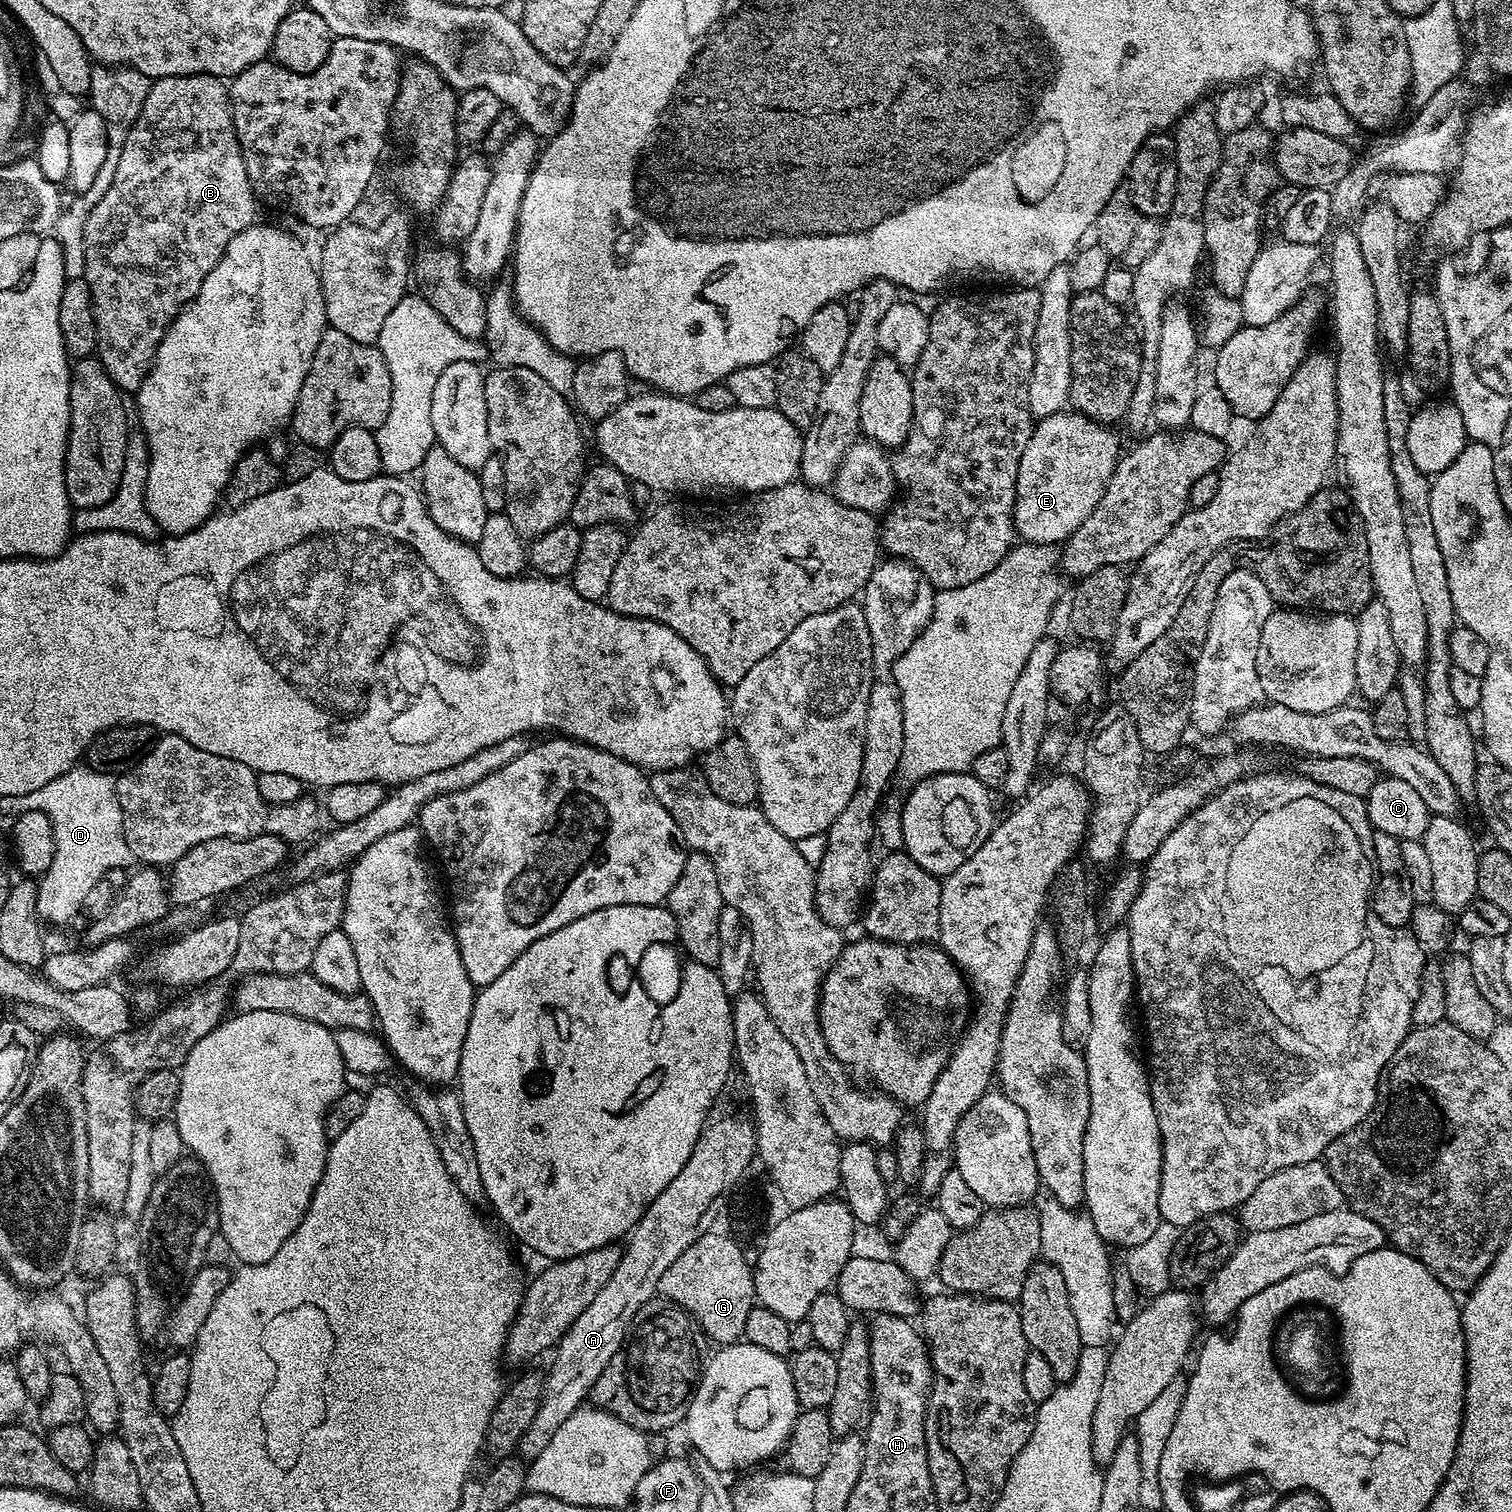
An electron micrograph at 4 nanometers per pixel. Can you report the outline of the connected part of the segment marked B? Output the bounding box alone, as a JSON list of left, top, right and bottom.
[84,74,257,394]

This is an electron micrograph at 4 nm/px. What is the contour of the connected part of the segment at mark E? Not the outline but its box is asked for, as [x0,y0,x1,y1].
[1015,410,1122,546]

